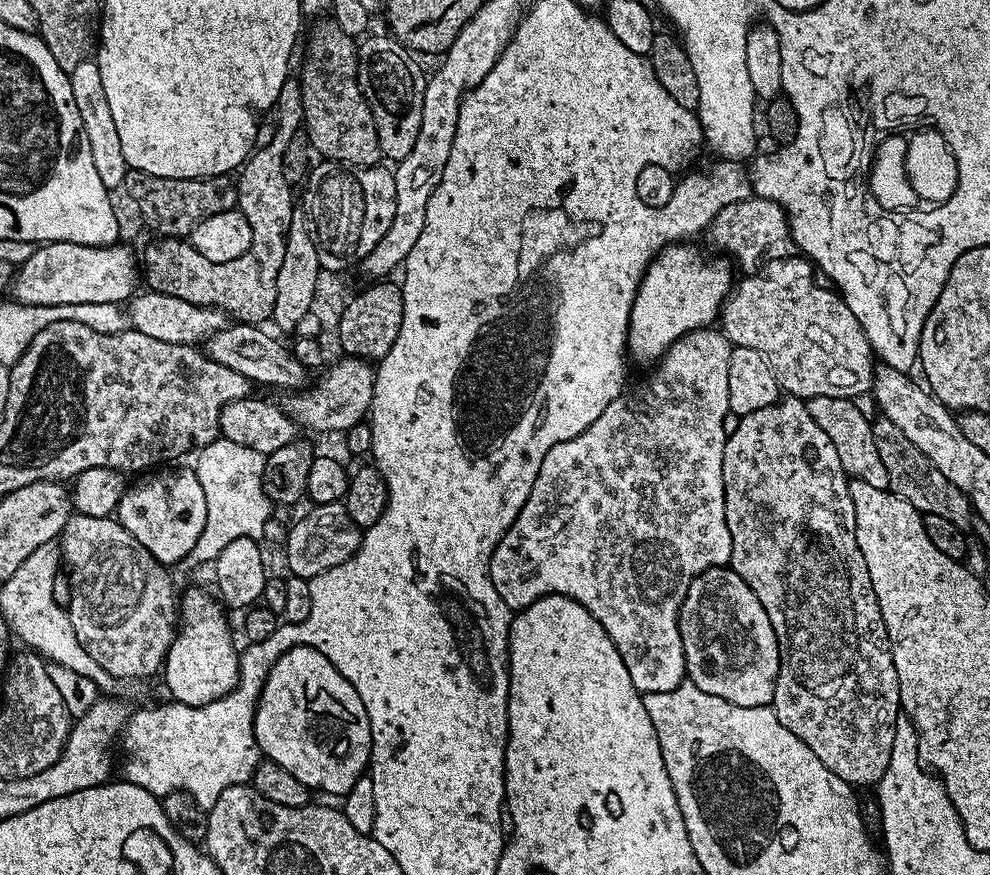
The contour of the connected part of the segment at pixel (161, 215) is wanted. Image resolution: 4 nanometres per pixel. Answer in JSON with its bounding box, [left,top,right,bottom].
[123,170,238,238]

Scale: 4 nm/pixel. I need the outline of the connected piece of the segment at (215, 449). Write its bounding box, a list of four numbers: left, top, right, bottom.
[182,439,274,568]

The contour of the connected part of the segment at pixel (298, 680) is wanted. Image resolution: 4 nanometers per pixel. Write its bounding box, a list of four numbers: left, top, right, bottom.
[254,644,372,798]

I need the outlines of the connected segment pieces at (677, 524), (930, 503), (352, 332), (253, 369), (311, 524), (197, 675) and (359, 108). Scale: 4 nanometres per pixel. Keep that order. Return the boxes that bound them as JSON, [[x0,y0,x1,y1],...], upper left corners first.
[[490,327,734,694],[872,418,974,530],[339,278,404,362],[207,323,309,390],[287,502,361,581],[162,592,240,706],[298,18,382,168]]

